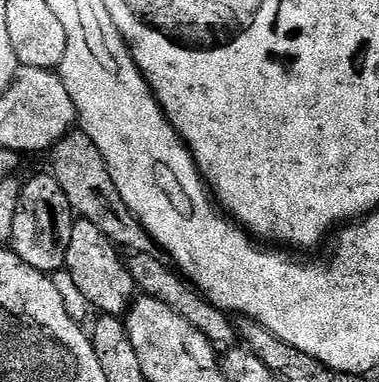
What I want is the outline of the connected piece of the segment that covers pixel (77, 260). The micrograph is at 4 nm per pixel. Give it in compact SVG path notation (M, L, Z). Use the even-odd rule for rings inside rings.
M79 217L75 220L73 237L69 237L69 253L65 270L72 275L74 284L81 289L81 294L89 307L99 315L123 317L130 311L137 295L137 285L125 266L124 256L120 248L87 219Z

